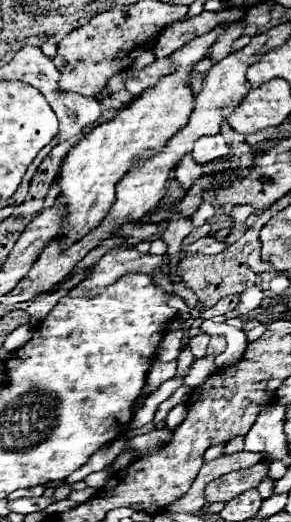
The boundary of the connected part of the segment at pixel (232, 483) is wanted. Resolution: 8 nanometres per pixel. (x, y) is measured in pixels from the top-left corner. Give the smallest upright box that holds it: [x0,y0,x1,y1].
[204,464,268,504]

